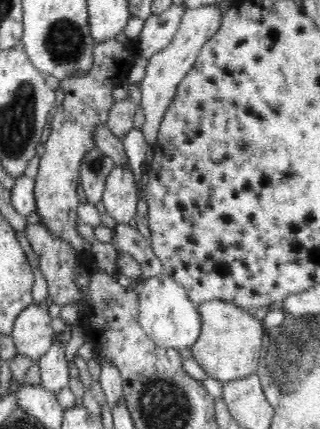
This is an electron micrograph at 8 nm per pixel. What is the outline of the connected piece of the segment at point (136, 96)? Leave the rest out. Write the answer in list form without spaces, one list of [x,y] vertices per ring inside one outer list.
[[[139,86],[131,87],[130,93],[121,101],[114,101],[107,116],[108,129],[123,140],[125,134],[133,127],[133,117],[135,110],[142,100],[142,92]]]

